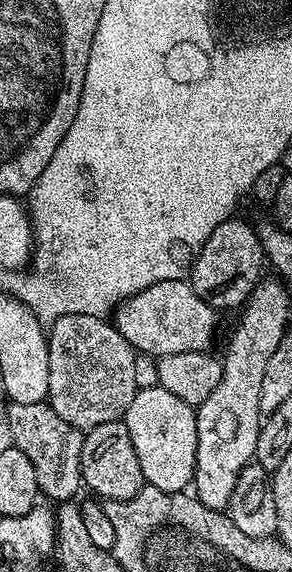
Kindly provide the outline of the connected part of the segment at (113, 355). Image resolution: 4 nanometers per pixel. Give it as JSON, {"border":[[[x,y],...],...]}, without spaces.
{"border":[[[73,313],[67,317],[56,319],[52,322],[48,329],[48,333],[54,337],[54,377],[49,377],[49,391],[46,400],[47,404],[49,404],[54,411],[56,411],[56,415],[58,415],[60,419],[63,419],[66,423],[71,423],[83,433],[90,430],[92,427],[99,426],[103,423],[123,420],[128,411],[128,407],[132,404],[132,400],[139,390],[136,387],[135,359],[138,354],[137,350],[134,350],[134,348],[128,343],[128,339],[124,339],[124,335],[120,335],[117,324],[110,323],[110,325],[105,325],[106,323],[107,322],[101,317],[89,317],[83,313]]]}

